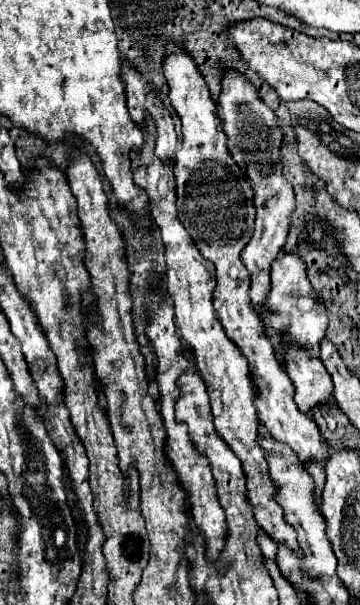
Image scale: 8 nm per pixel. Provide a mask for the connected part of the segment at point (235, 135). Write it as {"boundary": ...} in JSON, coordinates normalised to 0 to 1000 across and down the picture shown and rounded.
{"boundary":[[[633,119],[617,132],[617,155],[600,169],[606,192],[617,198],[617,215],[633,225],[633,245],[656,264],[656,271],[683,288],[689,301],[706,311],[706,340],[711,340],[711,380],[672,413],[672,433],[694,450],[694,493],[706,502],[728,502],[750,479],[750,436],[783,413],[800,374],[806,350],[817,344],[817,317],[811,304],[800,304],[783,291],[778,274],[778,238],[783,218],[767,205],[761,185],[717,162],[711,145],[683,136],[667,122]]]}

